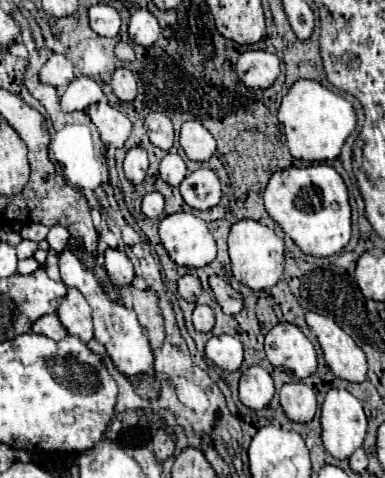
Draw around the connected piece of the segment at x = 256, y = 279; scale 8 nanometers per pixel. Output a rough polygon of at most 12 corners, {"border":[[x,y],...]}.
{"border":[[265,224],[229,230],[233,276],[269,290],[283,276],[285,244]]}

